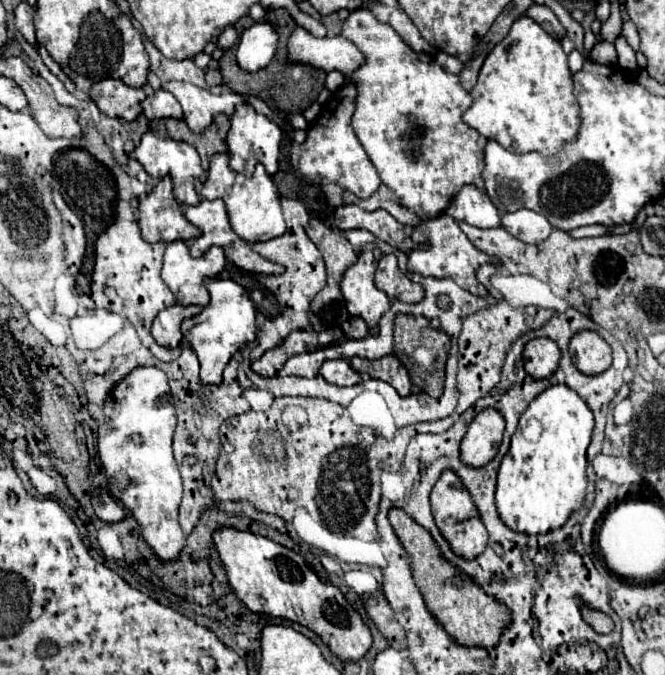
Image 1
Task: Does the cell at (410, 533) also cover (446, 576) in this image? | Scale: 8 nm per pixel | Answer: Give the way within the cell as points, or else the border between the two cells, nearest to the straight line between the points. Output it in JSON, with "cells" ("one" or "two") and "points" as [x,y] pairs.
{"cells":"one","points":[[425,544]]}

